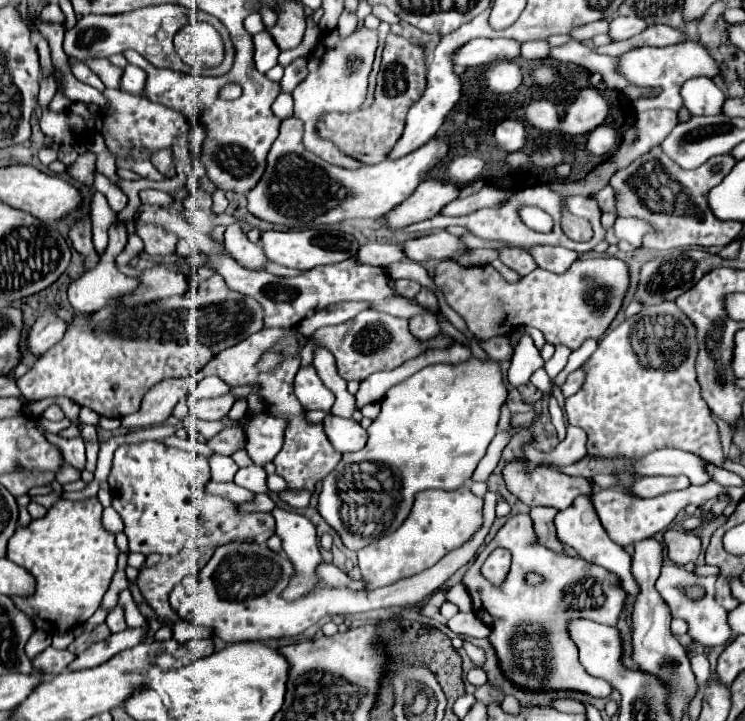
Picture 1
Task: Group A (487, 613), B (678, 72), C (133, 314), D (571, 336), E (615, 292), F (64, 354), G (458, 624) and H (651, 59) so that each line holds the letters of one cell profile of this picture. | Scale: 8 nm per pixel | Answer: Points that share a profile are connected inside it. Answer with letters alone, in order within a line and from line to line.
A
B H
C F
D E
G

